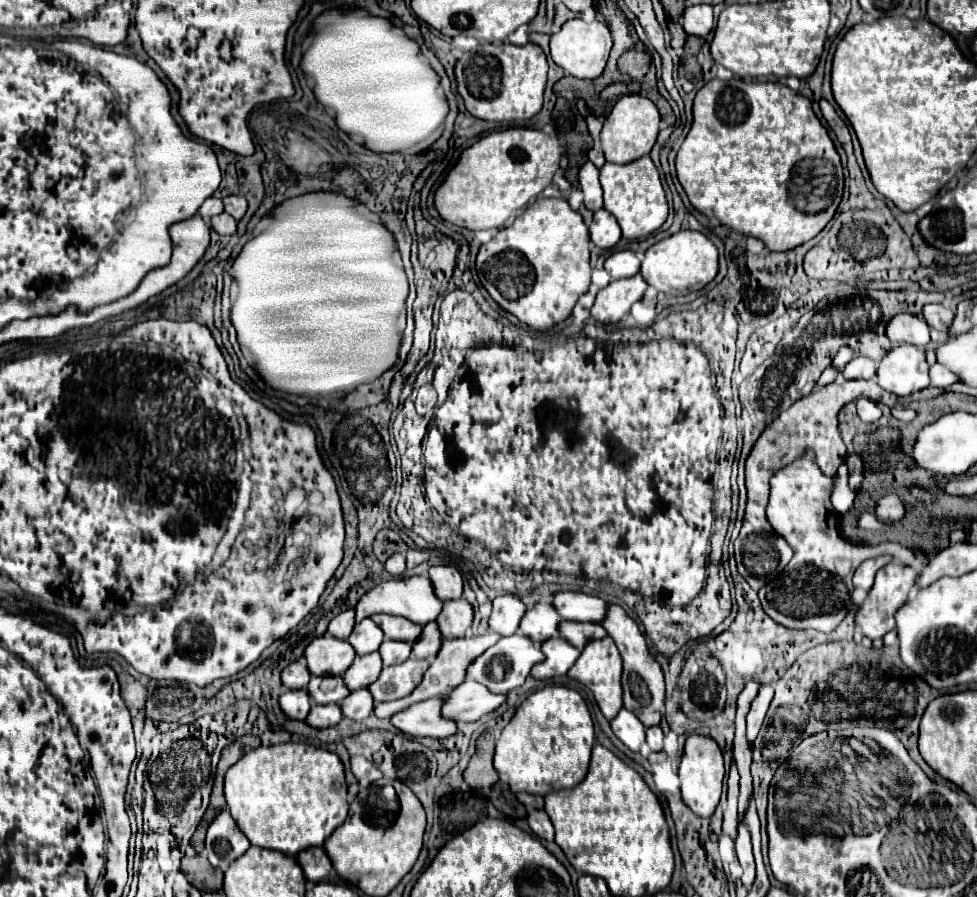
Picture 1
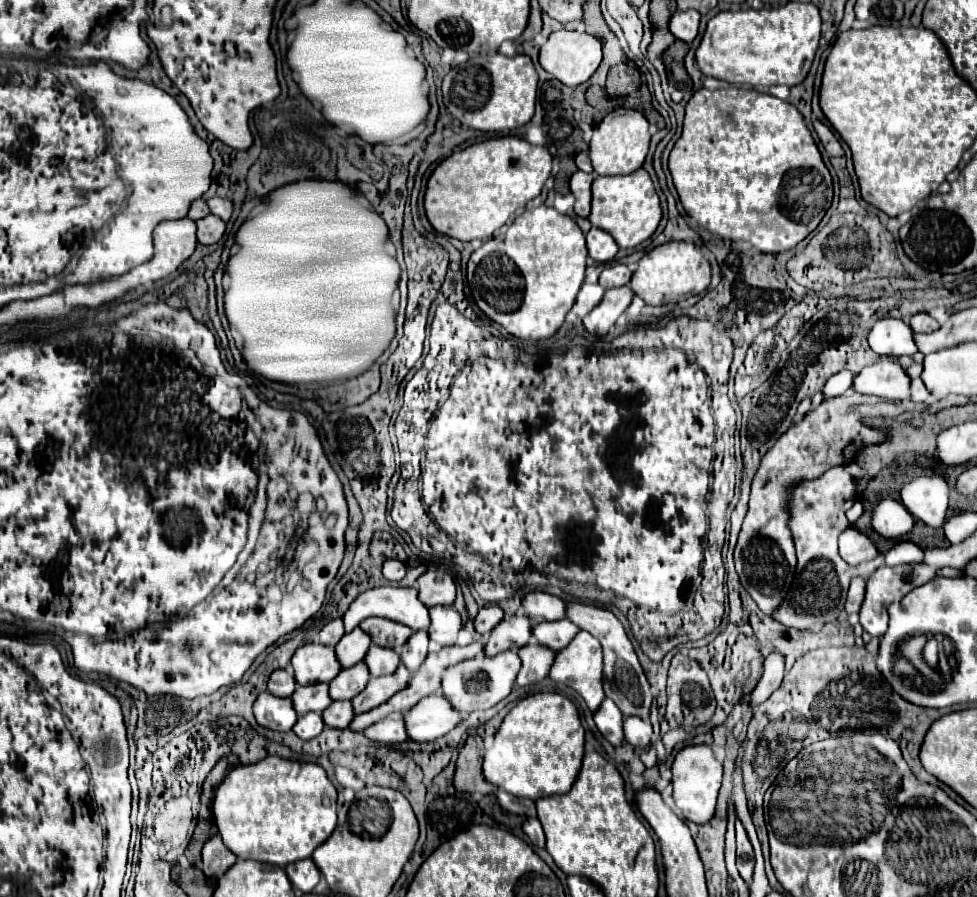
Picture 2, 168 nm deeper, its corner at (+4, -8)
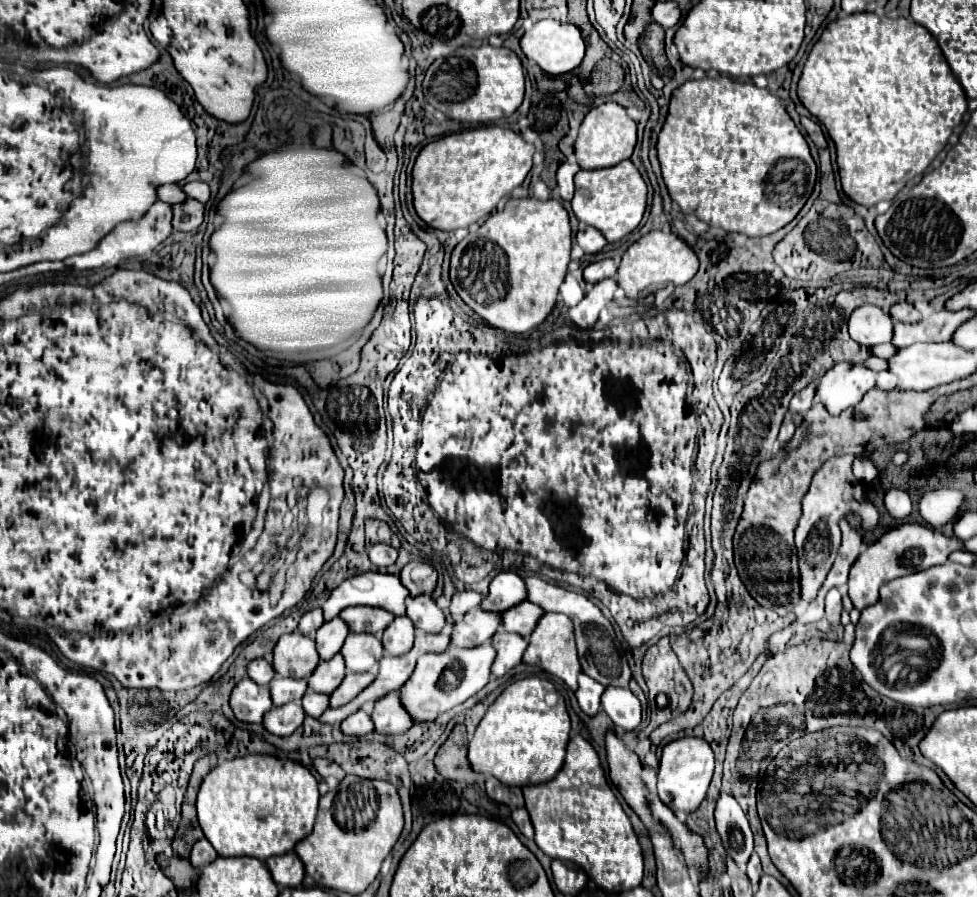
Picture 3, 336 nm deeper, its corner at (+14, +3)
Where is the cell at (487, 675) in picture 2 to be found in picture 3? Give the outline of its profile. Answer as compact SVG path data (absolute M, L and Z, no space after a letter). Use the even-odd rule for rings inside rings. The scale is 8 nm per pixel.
M485 642L475 648L449 646L441 654L423 654L417 660L417 666L409 676L409 680L399 688L399 698L403 708L413 718L413 722L425 722L425 720L429 722L441 716L443 712L463 704L467 698L477 694L489 682L495 654L497 652L493 650L491 642Z

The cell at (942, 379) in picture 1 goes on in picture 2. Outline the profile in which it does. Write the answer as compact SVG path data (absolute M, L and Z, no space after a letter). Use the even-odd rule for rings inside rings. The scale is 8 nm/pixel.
M915 378L911 381L911 397L914 401L924 403L927 400L930 392L926 386L922 383L920 378Z

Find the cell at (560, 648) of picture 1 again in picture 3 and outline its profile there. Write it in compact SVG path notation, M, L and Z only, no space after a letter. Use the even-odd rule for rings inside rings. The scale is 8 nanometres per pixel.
M497 630L497 634L491 638L491 644L497 650L497 658L493 662L493 676L503 676L509 668L517 666L521 662L521 654L525 652L527 640L519 634L509 634L503 630Z

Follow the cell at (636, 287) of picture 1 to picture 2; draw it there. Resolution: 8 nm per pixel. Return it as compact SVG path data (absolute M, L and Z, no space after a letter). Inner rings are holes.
M627 285L605 291L601 303L583 319L585 329L593 335L605 335L615 325L619 315L631 305L633 295L633 289Z

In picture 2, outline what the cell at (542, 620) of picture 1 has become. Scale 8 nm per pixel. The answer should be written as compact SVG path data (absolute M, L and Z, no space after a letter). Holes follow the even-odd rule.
M517 613L513 617L505 617L499 623L499 627L495 627L489 633L485 655L495 655L507 649L519 651L521 647L525 647L531 641L531 631L533 631L533 623L527 615Z

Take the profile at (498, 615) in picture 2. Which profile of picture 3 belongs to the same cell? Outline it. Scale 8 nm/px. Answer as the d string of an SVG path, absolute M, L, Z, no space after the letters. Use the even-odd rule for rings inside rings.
M457 590L451 598L449 612L453 618L461 618L461 614L467 614L469 610L477 608L479 602L481 602L481 594L473 592L473 590Z

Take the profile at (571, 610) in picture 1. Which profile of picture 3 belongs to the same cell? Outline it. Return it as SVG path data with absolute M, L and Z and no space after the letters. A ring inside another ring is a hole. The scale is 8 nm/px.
M499 572L489 584L489 594L483 596L481 608L503 612L521 600L525 600L525 582L515 572Z

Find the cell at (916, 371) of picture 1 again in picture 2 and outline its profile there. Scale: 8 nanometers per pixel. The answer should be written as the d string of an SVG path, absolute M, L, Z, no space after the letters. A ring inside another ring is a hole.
M881 359L875 365L865 367L855 377L855 389L859 393L877 395L883 399L909 399L911 397L911 379L907 371L891 359Z

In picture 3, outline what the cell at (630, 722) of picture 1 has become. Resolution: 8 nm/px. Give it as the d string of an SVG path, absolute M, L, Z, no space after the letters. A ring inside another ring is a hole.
M579 674L579 688L575 690L575 696L577 696L577 702L581 706L581 710L589 716L595 716L599 710L601 710L601 694L603 694L603 686L589 678L587 674Z

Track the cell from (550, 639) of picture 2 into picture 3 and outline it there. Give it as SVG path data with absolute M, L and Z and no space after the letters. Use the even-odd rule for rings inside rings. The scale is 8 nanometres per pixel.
M523 600L501 614L501 626L505 632L517 632L523 638L529 638L529 630L533 630L533 626L537 624L537 616L541 614L543 610L539 606Z

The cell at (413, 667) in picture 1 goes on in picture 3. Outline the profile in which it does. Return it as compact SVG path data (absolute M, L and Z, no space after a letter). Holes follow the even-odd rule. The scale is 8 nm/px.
M357 672L345 674L345 678L343 678L343 682L337 686L337 690L333 690L333 692L329 694L329 704L331 704L333 708L339 708L339 706L351 702L365 686L369 686L369 682L371 682L373 678L375 678L375 674L369 674L369 672L365 672L365 674L357 674Z

